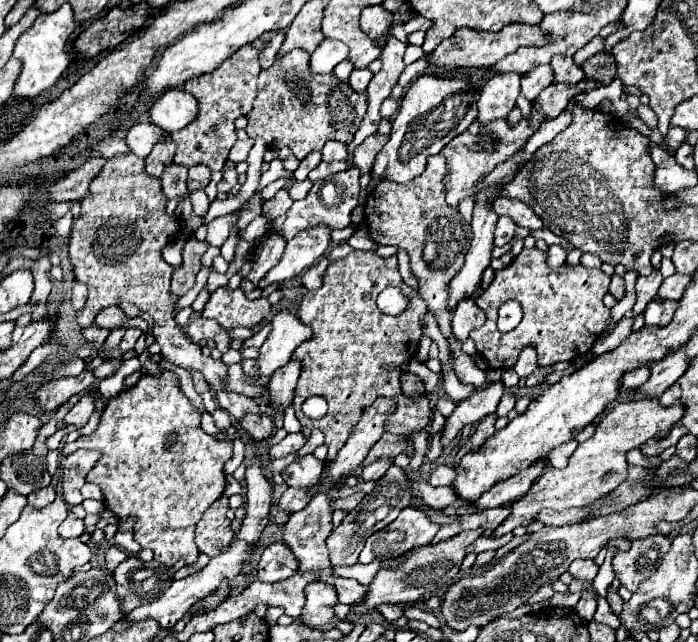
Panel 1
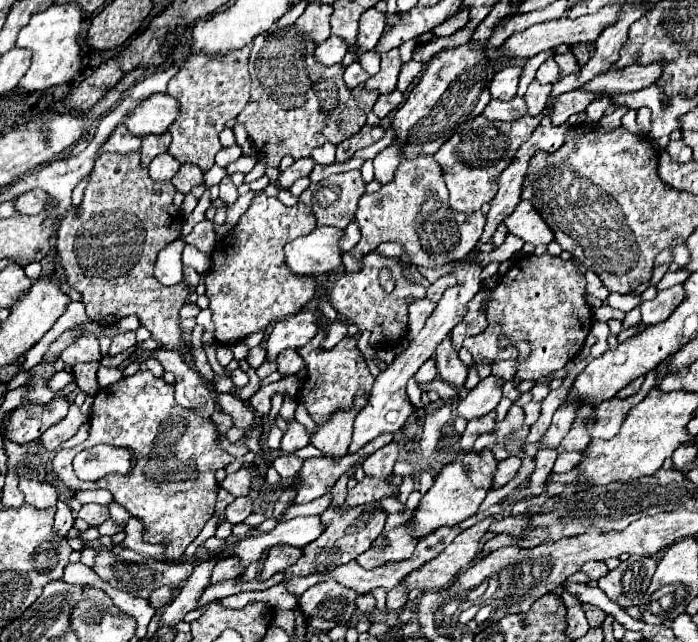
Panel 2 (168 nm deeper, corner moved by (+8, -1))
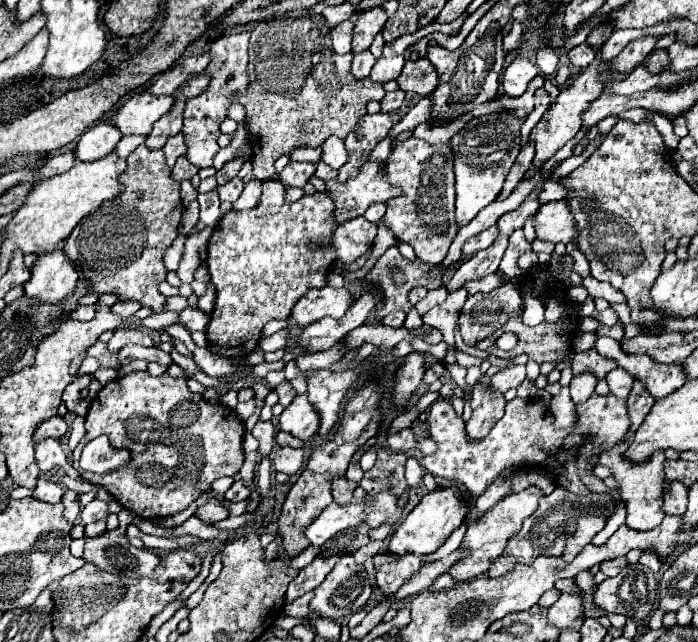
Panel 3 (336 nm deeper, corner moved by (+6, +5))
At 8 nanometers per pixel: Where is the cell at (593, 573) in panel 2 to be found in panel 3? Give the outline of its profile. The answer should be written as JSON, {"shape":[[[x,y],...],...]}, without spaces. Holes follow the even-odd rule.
{"shape":[[[618,557],[618,559],[612,559],[612,561],[604,561],[604,563],[600,565],[600,571],[602,571],[606,577],[616,577],[626,565],[628,565],[626,557]]]}

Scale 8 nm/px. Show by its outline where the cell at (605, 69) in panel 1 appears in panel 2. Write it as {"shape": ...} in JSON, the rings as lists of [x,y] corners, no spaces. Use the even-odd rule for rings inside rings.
{"shape":[[[592,43],[576,45],[576,47],[572,47],[572,53],[574,53],[574,57],[576,57],[578,65],[580,65],[580,67],[584,67],[584,65],[588,63],[588,59],[592,57],[592,53],[594,53],[594,45],[592,45]]]}

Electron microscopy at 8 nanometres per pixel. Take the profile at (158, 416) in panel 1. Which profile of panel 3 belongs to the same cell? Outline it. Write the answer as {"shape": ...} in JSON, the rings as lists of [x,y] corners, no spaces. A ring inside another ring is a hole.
{"shape":[[[146,371],[130,373],[110,381],[92,401],[90,411],[86,415],[86,435],[74,449],[74,469],[80,471],[82,479],[104,487],[124,509],[136,513],[142,519],[160,519],[184,511],[192,501],[196,501],[204,491],[210,489],[214,479],[224,475],[236,475],[244,461],[242,439],[244,439],[244,425],[238,413],[230,407],[224,407],[222,403],[212,405],[200,399],[200,395],[188,389],[184,379],[170,377],[168,373],[160,377],[152,377]],[[98,435],[108,435],[110,445],[114,449],[128,449],[130,461],[124,467],[110,471],[106,475],[80,471],[78,467],[80,453],[84,445],[96,439]]]}

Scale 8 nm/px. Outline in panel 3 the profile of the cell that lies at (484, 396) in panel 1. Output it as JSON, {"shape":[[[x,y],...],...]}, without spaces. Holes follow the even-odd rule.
{"shape":[[[514,365],[494,375],[490,389],[496,389],[498,393],[506,393],[508,389],[516,389],[524,379],[526,379],[526,365]]]}

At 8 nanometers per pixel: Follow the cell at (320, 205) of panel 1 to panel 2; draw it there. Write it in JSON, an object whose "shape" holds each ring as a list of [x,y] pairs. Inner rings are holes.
{"shape":[[[348,171],[318,183],[310,183],[310,187],[298,199],[300,203],[312,207],[316,225],[346,229],[346,225],[354,219],[358,199],[364,193],[364,185],[366,183],[360,171]]]}

